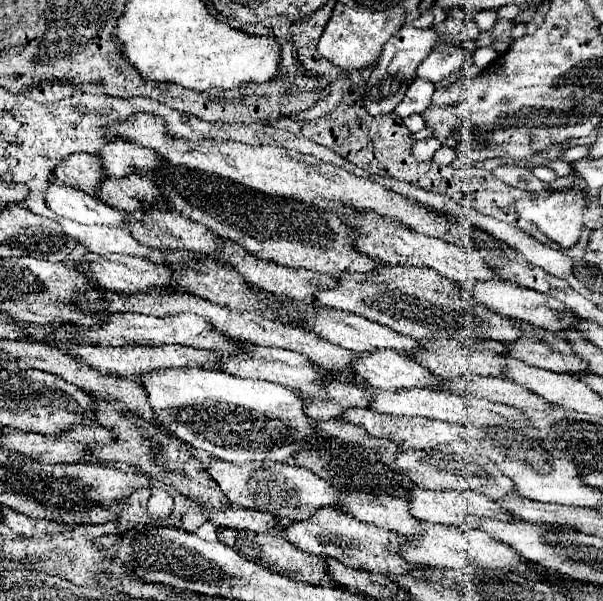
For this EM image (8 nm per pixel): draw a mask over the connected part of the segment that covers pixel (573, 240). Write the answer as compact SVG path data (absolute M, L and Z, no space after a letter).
M571 170L571 176L575 176L575 182L567 188L553 190L549 196L531 196L531 198L519 198L515 200L515 210L521 218L533 222L551 242L559 244L561 248L571 248L579 242L581 230L583 230L583 210L585 210L585 182L579 180L579 174Z

